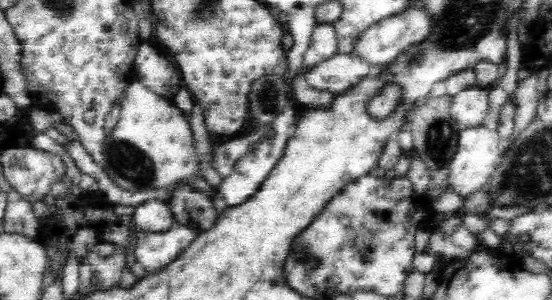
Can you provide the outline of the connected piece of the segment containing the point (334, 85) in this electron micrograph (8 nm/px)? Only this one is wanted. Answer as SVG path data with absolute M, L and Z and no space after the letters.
M337 51L330 59L321 61L304 74L310 89L320 93L338 94L352 87L358 79L362 79L373 71L368 62L360 62L350 54Z

